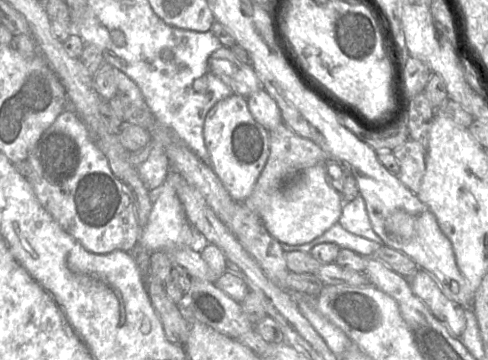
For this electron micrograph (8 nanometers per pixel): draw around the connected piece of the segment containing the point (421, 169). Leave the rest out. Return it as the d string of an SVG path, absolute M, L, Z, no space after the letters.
M412 139L392 150L400 164L398 178L414 194L417 194L425 173L425 149Z

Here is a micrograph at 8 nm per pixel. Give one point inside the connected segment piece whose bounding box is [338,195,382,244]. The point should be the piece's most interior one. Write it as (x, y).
(354, 218)

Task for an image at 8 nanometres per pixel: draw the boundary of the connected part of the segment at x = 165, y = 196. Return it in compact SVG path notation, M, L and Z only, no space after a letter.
M166 180L158 188L150 190L150 198L151 213L146 226L141 231L139 243L150 252L161 249L166 252L179 247L190 247L201 252L206 241L189 222L174 186Z

